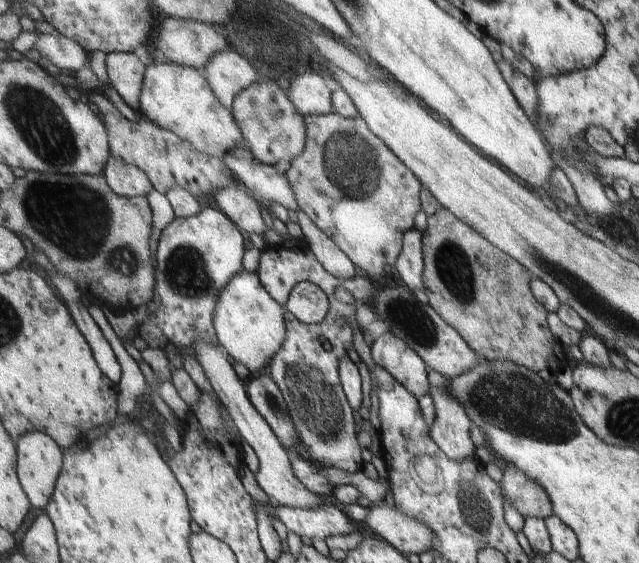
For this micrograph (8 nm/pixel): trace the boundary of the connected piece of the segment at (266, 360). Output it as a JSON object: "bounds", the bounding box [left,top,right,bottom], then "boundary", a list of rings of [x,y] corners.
{"bounds":[214,271,287,371],"boundary":[[[257,271],[239,273],[224,288],[215,313],[214,323],[221,346],[251,371],[269,365],[287,340],[286,312],[286,308],[265,290]]]}

